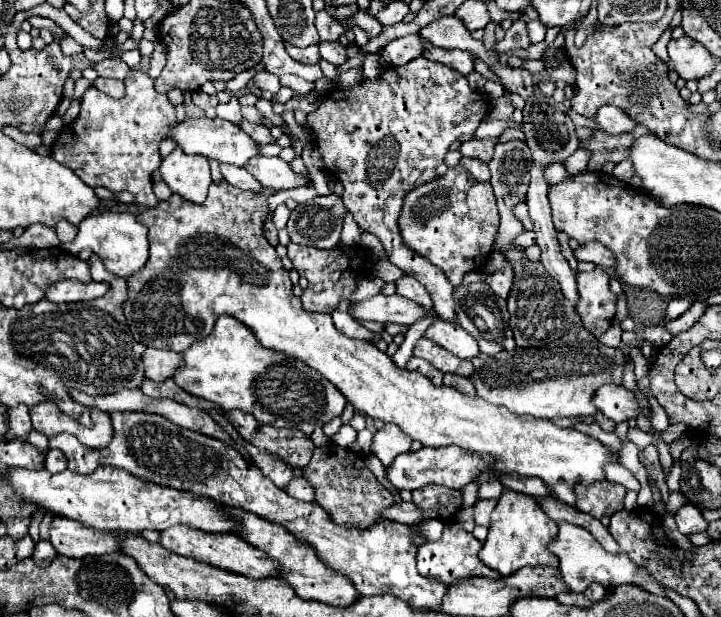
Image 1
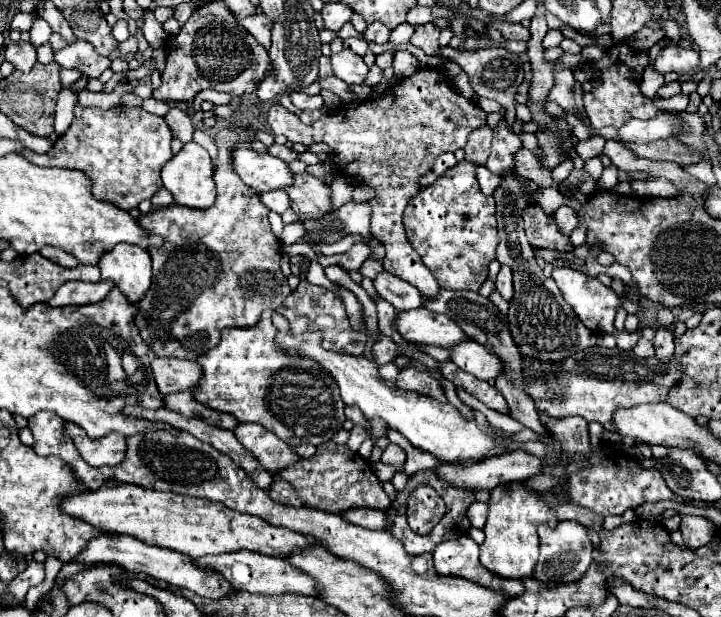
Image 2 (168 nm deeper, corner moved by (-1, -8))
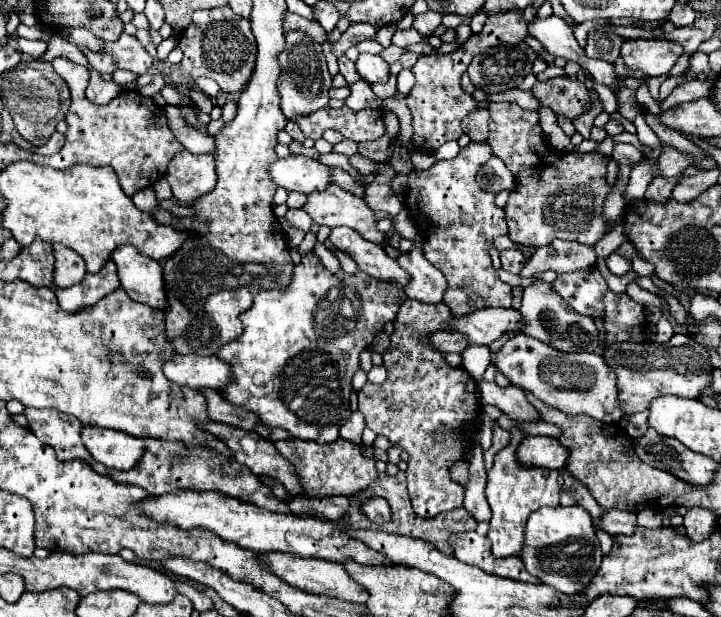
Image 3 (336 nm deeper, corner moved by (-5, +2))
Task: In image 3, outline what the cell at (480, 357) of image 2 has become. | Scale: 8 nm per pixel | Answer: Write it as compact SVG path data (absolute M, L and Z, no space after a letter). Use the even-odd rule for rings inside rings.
M516 334L492 354L494 366L518 388L532 392L544 404L564 414L588 414L600 422L618 422L624 414L616 408L616 378L608 376L604 358L592 352L560 352L526 334Z

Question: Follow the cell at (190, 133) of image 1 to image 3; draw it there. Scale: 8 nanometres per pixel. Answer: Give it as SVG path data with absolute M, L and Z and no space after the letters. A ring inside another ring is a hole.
M288 156L278 158L268 164L268 172L276 186L296 192L316 192L318 188L326 188L330 184L330 172L328 166L306 158L306 156Z

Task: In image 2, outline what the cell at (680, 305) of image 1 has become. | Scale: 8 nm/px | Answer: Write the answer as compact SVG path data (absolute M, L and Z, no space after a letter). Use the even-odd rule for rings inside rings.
M673 326L668 328L658 328L658 330L656 330L656 336L654 336L656 356L660 356L660 358L673 356L675 350L673 333Z

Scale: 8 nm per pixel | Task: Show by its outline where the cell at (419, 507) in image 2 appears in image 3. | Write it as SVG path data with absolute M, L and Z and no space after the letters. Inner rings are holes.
M406 298L404 304L398 310L398 316L394 320L394 332L392 332L392 348L390 352L384 354L384 366L388 368L388 380L382 386L376 384L366 384L358 392L358 410L362 412L366 426L374 430L376 434L386 436L392 444L400 444L408 454L408 494L412 500L412 508L418 516L422 518L432 518L438 516L440 512L454 510L462 506L464 500L464 488L456 482L450 480L448 476L448 464L454 460L460 460L464 452L470 448L470 430L474 428L478 416L480 416L480 402L476 398L476 382L464 368L452 368L444 362L442 354L436 352L434 348L428 348L426 336L436 331L450 331L446 322L452 318L450 308L440 302L440 304L422 304L420 300L410 300ZM446 428L462 428L460 434L446 438L442 442L436 442L432 434L436 430L446 430Z

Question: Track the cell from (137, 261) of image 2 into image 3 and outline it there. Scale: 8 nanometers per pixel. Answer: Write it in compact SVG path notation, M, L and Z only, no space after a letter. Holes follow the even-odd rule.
M130 244L118 246L110 258L118 266L120 284L132 300L164 310L164 282L158 260L144 256Z

